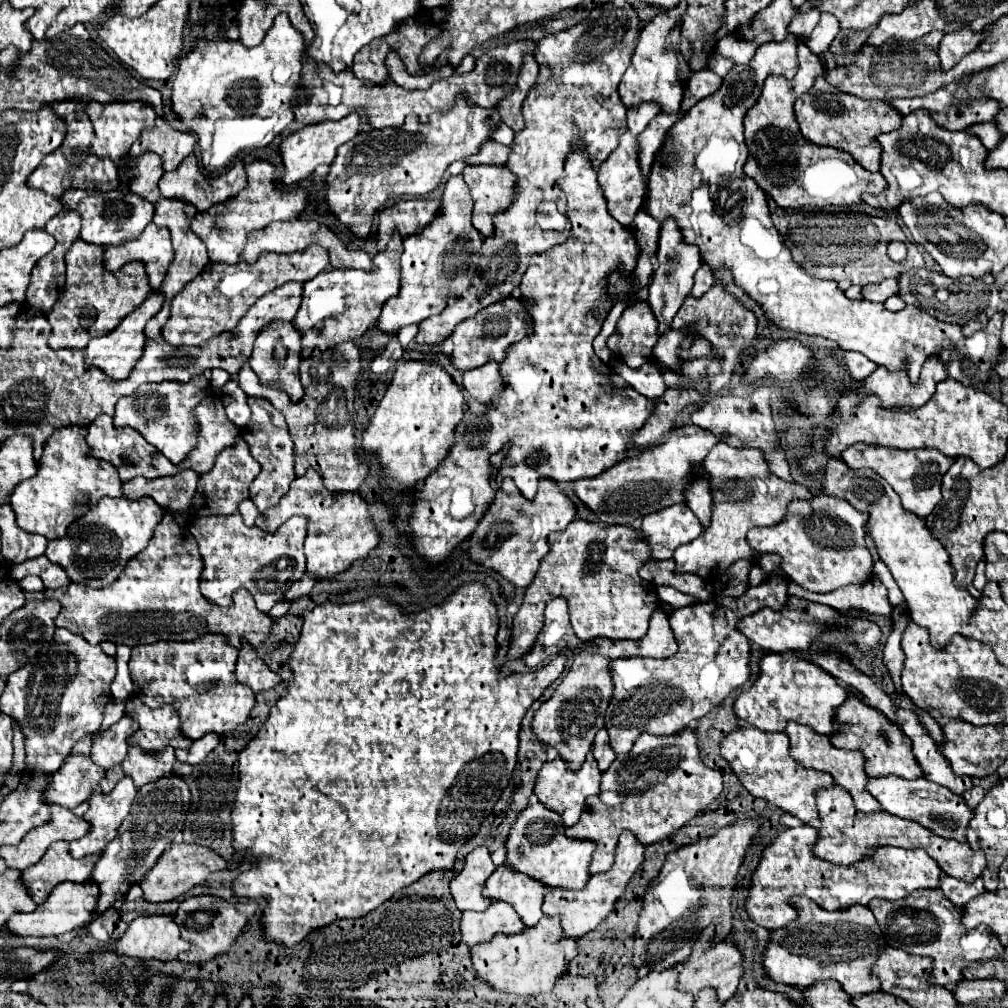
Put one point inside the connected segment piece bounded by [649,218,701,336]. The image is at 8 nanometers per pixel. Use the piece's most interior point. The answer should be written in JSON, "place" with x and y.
{"place":[678,262]}

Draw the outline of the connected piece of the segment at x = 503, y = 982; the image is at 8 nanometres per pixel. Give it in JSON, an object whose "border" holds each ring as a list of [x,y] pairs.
{"border":[[[543,916],[533,928],[525,928],[519,934],[495,934],[489,942],[481,942],[469,948],[473,972],[479,980],[491,988],[513,996],[535,996],[549,992],[555,980],[567,970],[569,962],[577,956],[577,942],[573,938],[561,938],[559,918]]]}

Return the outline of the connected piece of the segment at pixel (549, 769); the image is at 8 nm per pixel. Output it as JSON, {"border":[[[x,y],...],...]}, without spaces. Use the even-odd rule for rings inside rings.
{"border":[[[587,754],[587,760],[585,760],[585,764],[583,764],[583,768],[579,772],[571,772],[567,768],[567,764],[563,764],[563,760],[559,760],[559,758],[555,758],[551,762],[545,762],[543,768],[537,774],[533,794],[539,798],[541,804],[545,804],[545,808],[557,812],[561,816],[561,820],[563,820],[561,824],[565,828],[569,828],[569,826],[579,822],[585,800],[591,794],[599,794],[599,786],[601,786],[601,772],[599,772],[599,768],[595,764],[595,758],[591,754]]]}

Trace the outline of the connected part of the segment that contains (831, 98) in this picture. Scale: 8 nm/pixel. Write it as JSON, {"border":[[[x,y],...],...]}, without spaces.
{"border":[[[817,76],[811,92],[805,92],[795,102],[795,116],[801,128],[801,134],[819,146],[831,146],[843,152],[849,152],[857,164],[869,172],[879,172],[879,142],[875,136],[879,132],[891,132],[899,128],[901,116],[881,100],[861,100],[851,94],[839,92],[831,86],[825,76]]]}

